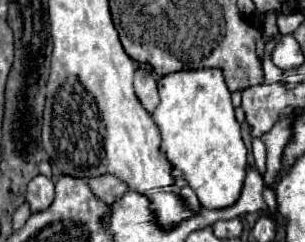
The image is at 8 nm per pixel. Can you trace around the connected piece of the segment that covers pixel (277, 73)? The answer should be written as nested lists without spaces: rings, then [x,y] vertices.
[[[276,34],[274,38],[270,38],[268,42],[266,42],[266,46],[264,46],[264,76],[266,76],[266,82],[268,84],[274,84],[274,82],[282,82],[284,78],[286,78],[286,74],[284,74],[284,70],[282,68],[278,68],[274,62],[272,62],[272,50],[276,48],[276,44],[280,42],[280,34]]]

